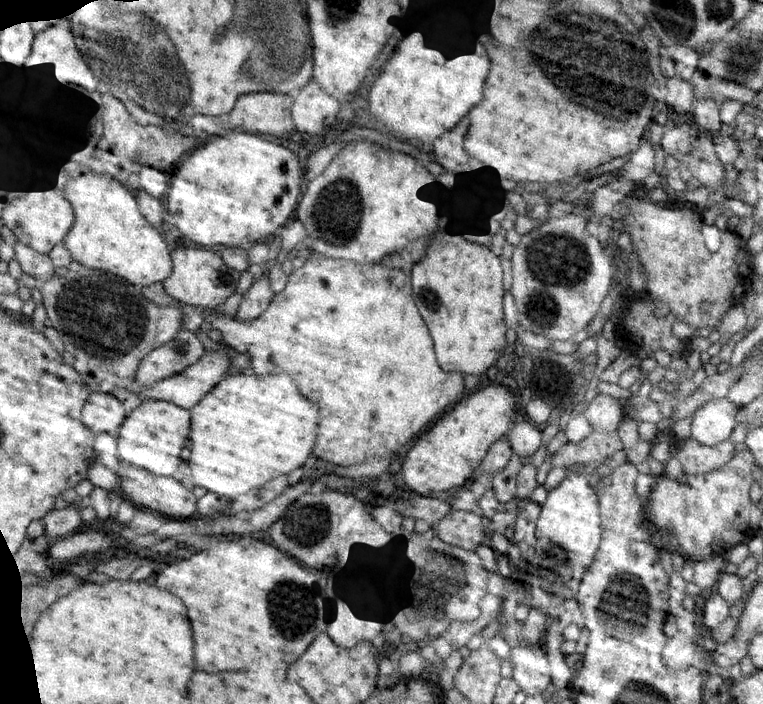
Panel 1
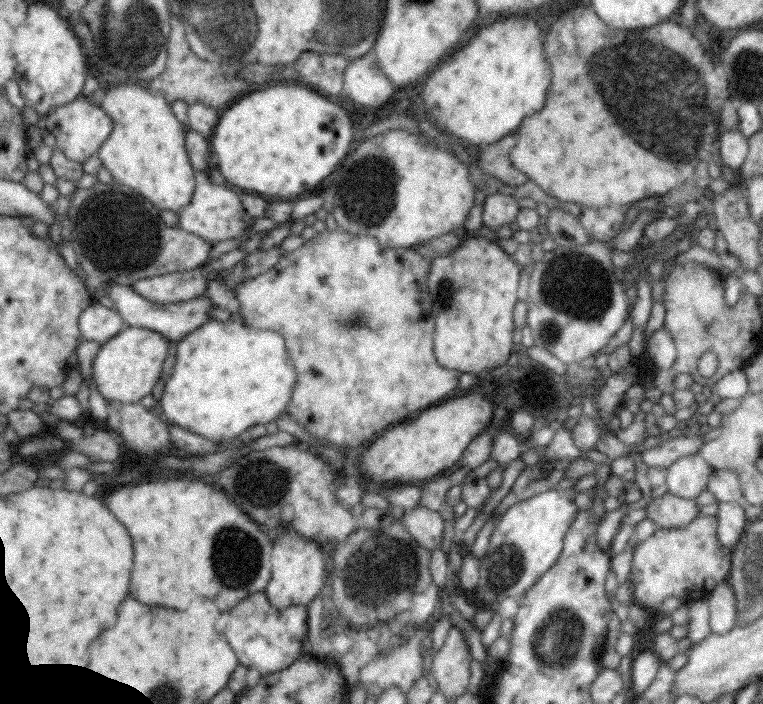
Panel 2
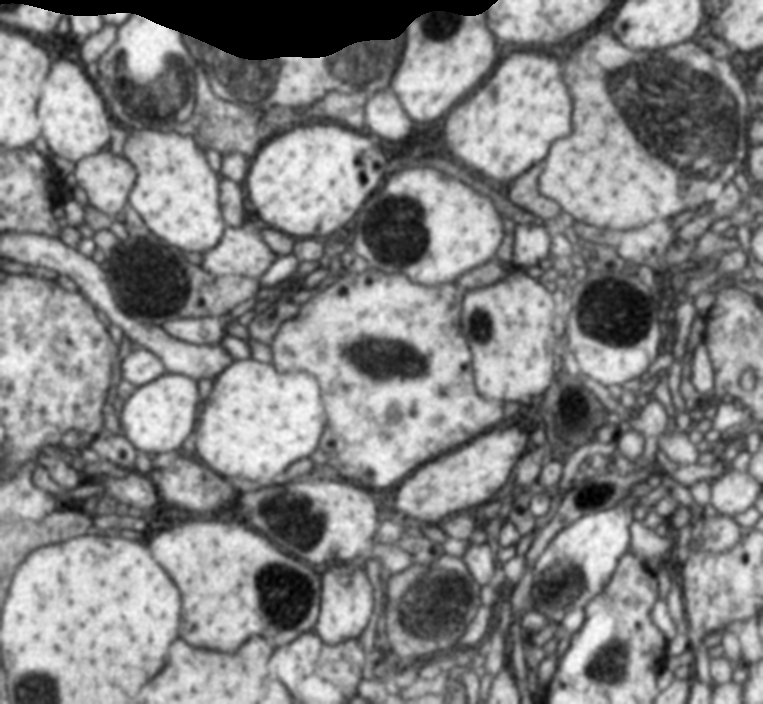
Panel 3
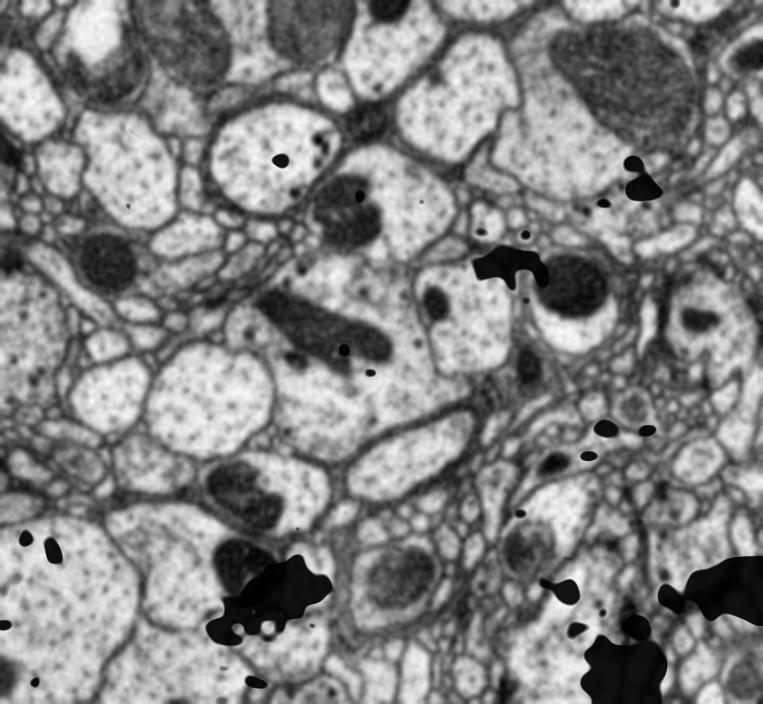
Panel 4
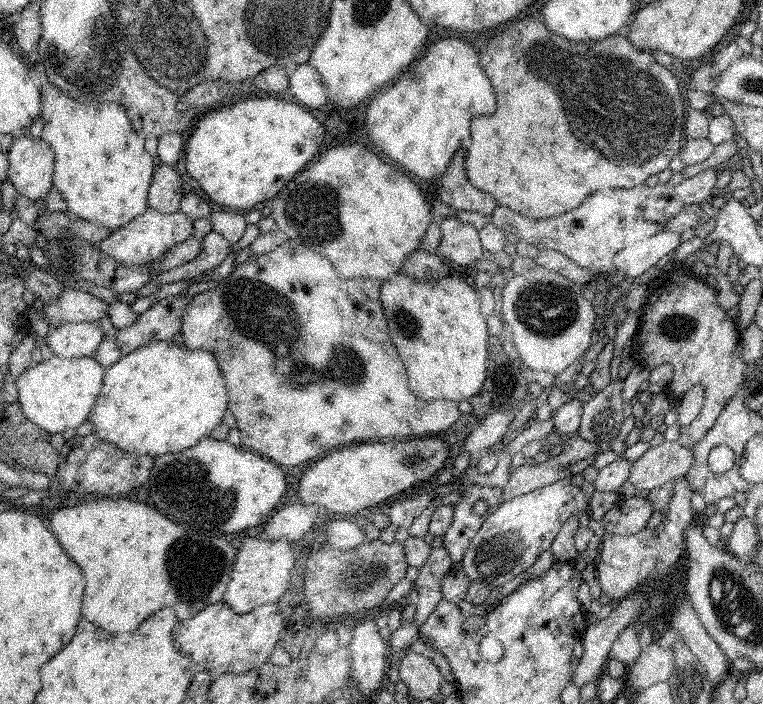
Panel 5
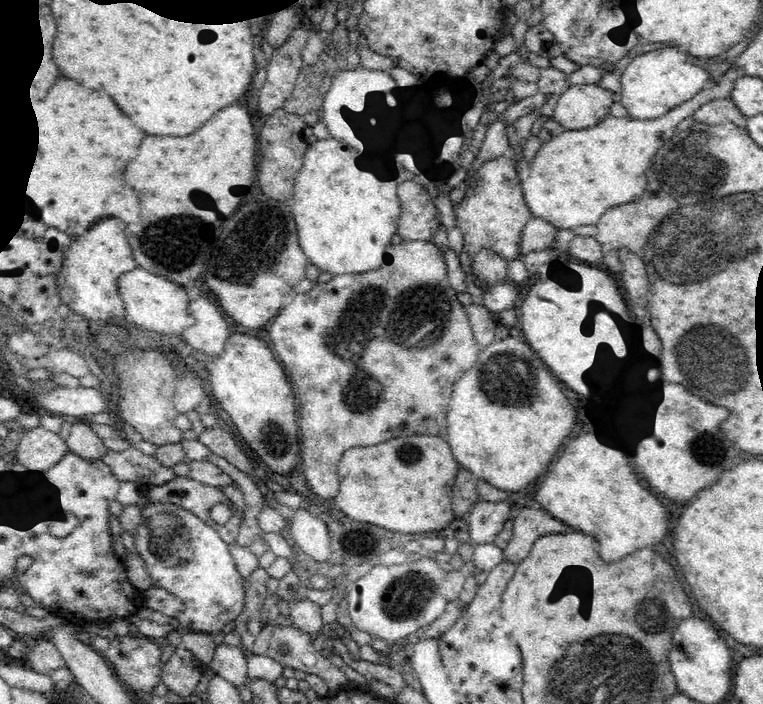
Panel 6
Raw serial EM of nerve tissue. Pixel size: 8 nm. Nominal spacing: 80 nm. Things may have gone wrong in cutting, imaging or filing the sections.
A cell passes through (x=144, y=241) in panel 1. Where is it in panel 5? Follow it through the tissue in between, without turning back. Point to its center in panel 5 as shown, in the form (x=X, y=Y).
(x=99, y=162)

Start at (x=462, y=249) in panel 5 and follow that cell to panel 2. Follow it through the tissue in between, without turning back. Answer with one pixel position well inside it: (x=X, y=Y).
(x=499, y=211)

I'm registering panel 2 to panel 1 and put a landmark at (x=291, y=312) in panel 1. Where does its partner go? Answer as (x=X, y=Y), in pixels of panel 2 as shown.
(x=303, y=272)

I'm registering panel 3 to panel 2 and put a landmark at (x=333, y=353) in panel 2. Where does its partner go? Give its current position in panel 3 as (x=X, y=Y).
(x=371, y=389)

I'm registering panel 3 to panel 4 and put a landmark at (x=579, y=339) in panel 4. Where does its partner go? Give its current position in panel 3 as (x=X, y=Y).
(x=622, y=367)

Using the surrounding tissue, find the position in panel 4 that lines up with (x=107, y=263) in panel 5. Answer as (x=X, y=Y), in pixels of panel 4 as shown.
(x=144, y=265)

